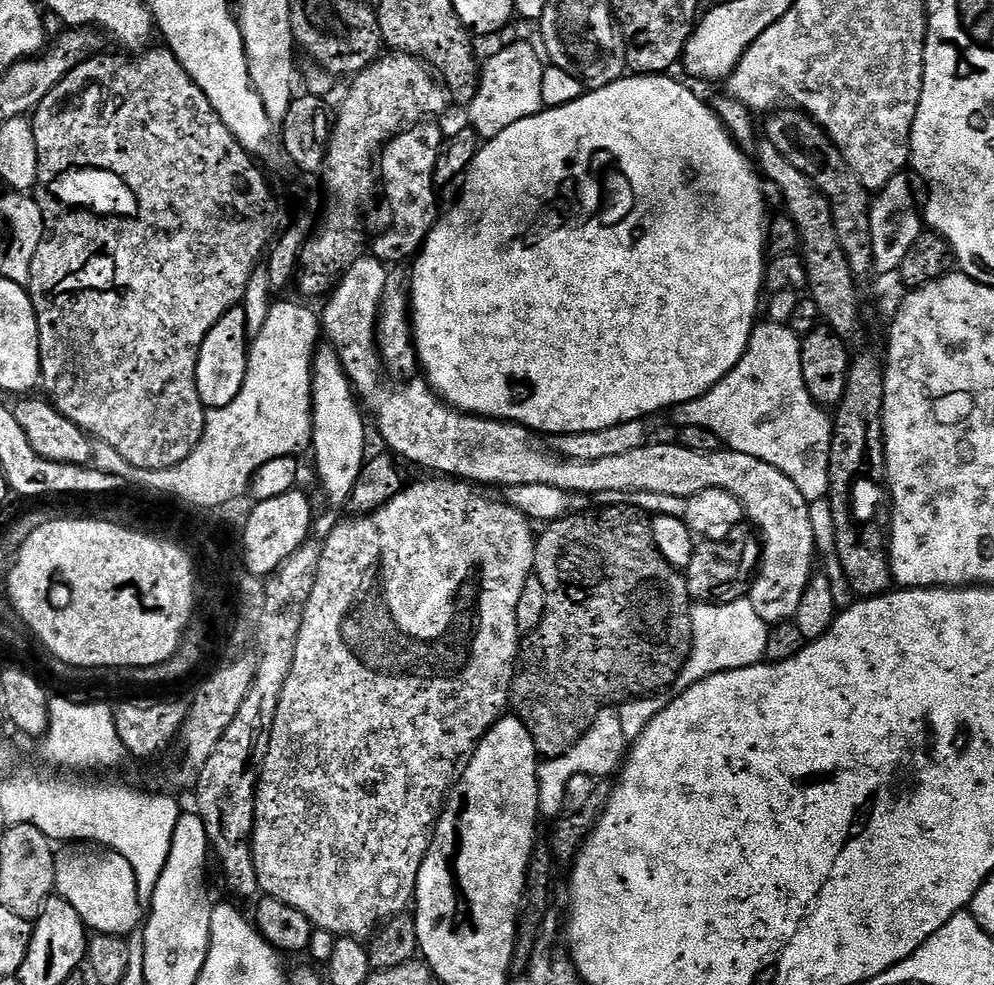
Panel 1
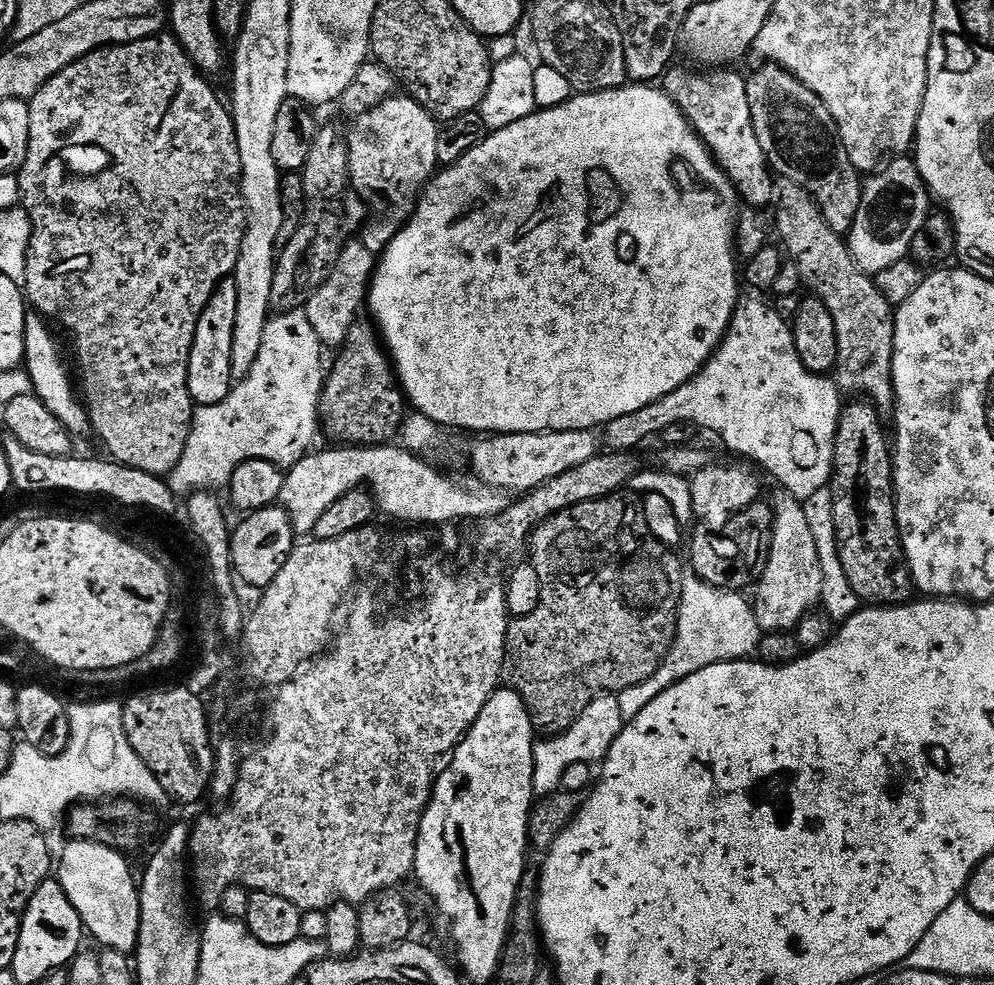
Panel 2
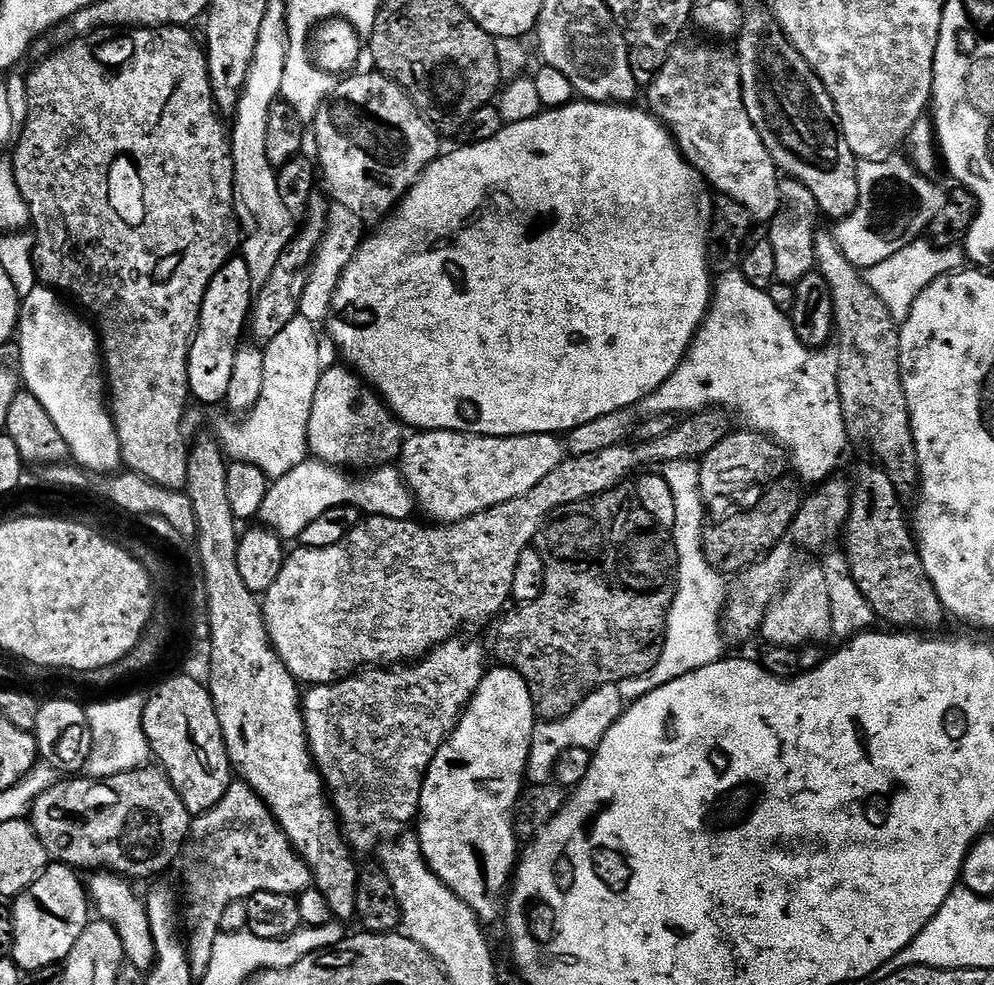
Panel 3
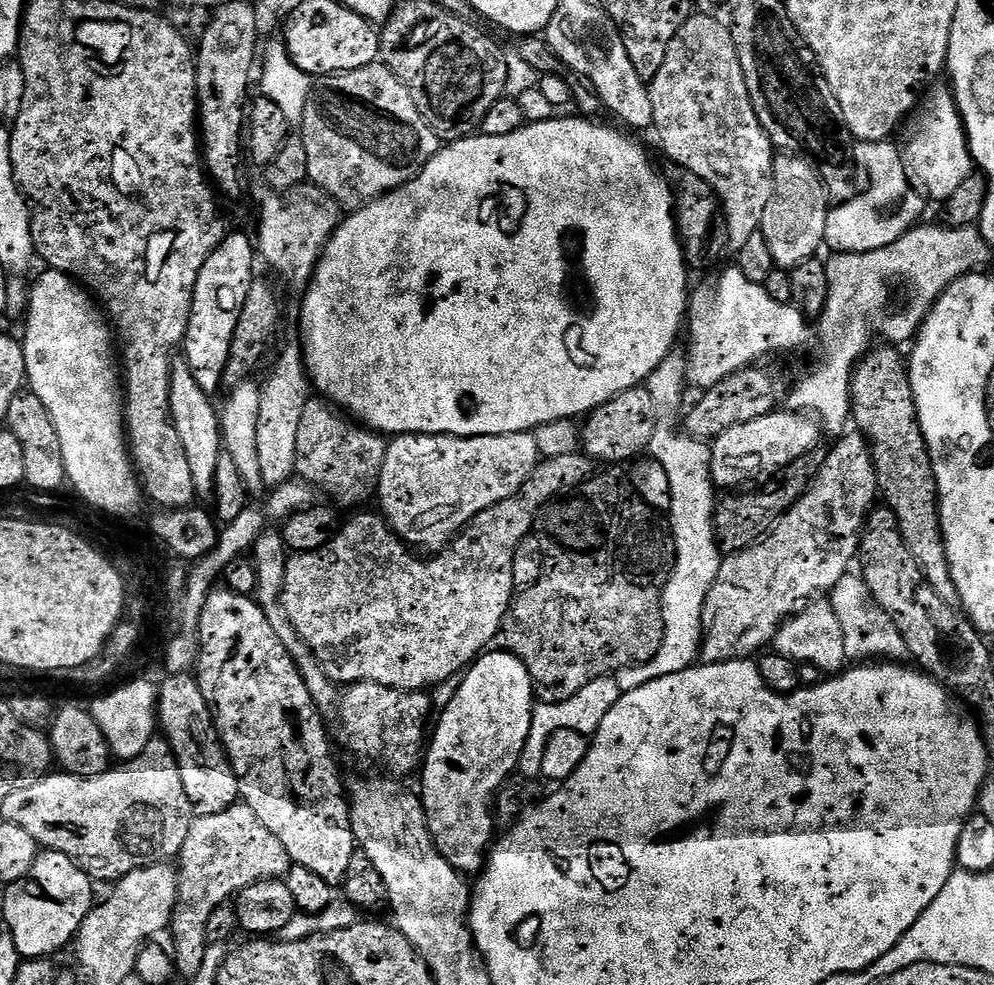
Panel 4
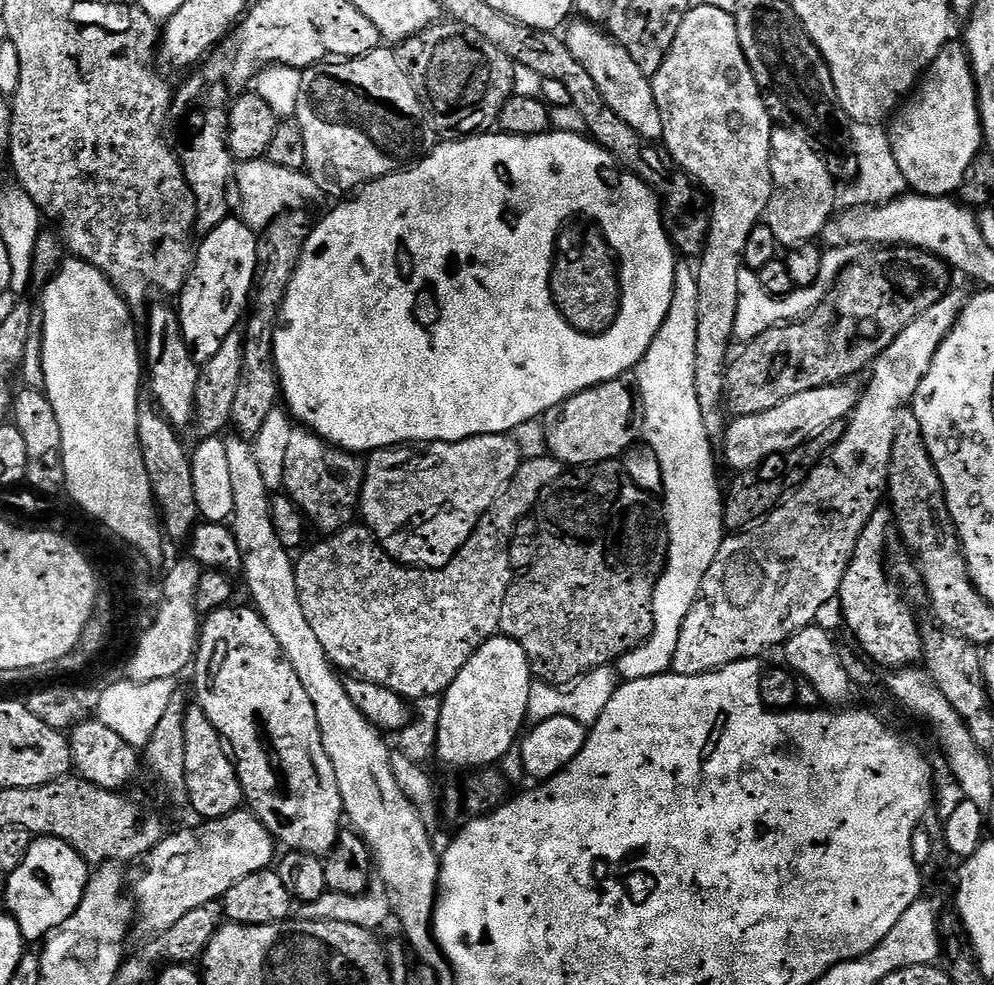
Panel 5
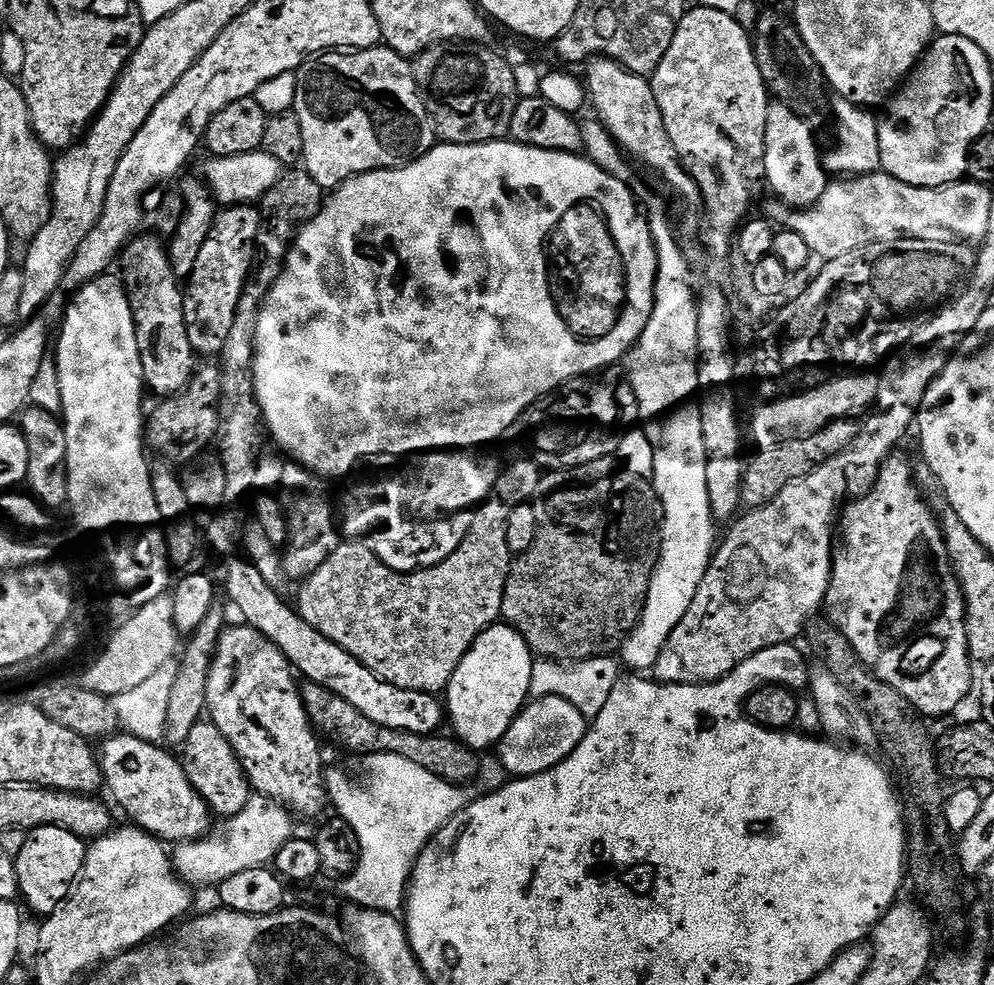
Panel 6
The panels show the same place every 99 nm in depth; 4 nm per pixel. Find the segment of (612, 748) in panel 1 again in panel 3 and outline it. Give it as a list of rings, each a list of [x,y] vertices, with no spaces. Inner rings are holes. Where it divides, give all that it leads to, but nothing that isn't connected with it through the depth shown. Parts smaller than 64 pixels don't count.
[[[603,684],[601,688],[590,693],[570,715],[537,723],[532,735],[532,749],[528,755],[527,775],[531,783],[542,784],[551,781],[558,758],[568,748],[596,749],[602,738],[606,738],[606,730],[610,730],[610,726],[620,720],[625,707],[626,702],[619,687],[615,684]]]

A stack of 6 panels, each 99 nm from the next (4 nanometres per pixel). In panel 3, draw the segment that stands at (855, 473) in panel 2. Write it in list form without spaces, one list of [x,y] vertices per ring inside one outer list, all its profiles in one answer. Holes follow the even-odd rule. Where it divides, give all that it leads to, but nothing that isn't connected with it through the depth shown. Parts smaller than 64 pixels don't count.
[[[875,463],[864,464],[856,472],[856,480],[851,481],[852,505],[848,521],[842,529],[842,551],[848,557],[850,574],[854,582],[858,582],[858,590],[862,590],[864,597],[870,602],[877,617],[885,620],[885,625],[896,630],[936,630],[946,619],[942,602],[938,598],[938,590],[934,590],[934,582],[926,574],[926,566],[922,566],[920,550],[916,542],[910,520],[904,517],[902,498],[896,492],[894,482],[885,474],[884,469]]]

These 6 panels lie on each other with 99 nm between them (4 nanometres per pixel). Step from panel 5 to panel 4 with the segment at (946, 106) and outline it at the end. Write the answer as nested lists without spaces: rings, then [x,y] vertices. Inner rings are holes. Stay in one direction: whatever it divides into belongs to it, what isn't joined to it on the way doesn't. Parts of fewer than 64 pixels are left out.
[[[933,83],[921,95],[916,107],[905,119],[898,147],[906,178],[913,190],[929,201],[945,202],[974,172],[974,161],[968,152],[968,136],[964,133],[964,123],[951,87],[940,83]]]

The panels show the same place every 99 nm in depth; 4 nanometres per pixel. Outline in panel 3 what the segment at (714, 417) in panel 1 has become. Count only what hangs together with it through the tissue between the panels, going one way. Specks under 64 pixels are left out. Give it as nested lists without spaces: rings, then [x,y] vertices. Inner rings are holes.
[[[735,268],[717,277],[708,313],[674,374],[637,404],[572,429],[566,444],[573,456],[592,454],[623,443],[629,437],[626,435],[632,434],[641,420],[665,413],[684,416],[710,407],[738,412],[747,429],[761,432],[776,441],[787,454],[791,469],[793,466],[801,481],[813,484],[823,483],[831,477],[831,471],[837,466],[846,442],[850,440],[845,430],[841,395],[838,394],[838,350],[830,346],[814,349],[804,345],[795,332],[791,317],[772,302],[765,289],[750,283],[744,273]]]

